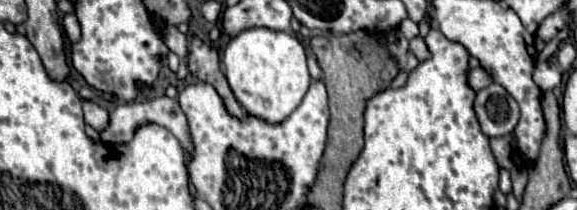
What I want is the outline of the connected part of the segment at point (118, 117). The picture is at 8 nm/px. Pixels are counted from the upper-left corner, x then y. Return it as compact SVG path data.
M167 96L145 100L145 102L129 102L129 104L117 106L111 112L111 124L109 124L109 128L105 132L101 132L101 140L109 142L109 144L127 144L133 138L135 130L141 128L143 124L161 124L163 128L171 130L177 136L177 140L181 142L181 146L183 146L185 152L193 152L193 140L191 140L191 134L189 134L187 116L181 110L179 102L173 100L173 98L167 98Z

